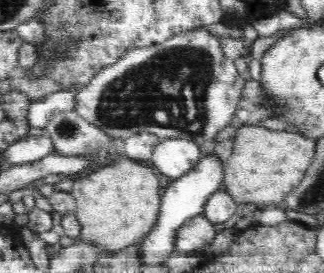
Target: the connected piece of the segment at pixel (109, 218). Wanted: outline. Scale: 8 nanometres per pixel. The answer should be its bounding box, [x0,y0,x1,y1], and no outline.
[71,155,163,253]

